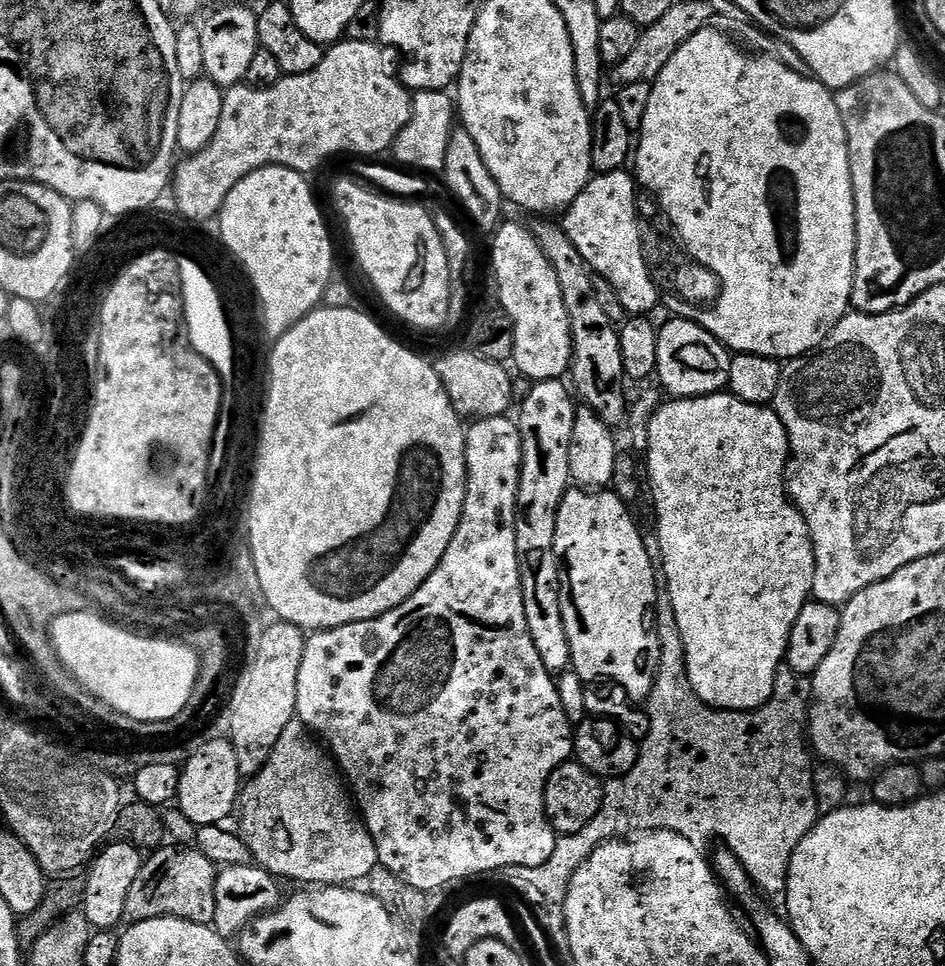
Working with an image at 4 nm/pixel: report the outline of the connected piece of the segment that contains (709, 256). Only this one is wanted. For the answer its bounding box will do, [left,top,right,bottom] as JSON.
[634,27,856,362]

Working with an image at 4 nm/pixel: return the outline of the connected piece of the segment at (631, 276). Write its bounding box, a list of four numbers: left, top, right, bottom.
[562,171,660,317]

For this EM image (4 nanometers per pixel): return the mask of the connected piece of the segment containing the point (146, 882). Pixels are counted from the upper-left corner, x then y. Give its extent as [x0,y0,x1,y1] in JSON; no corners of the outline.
[124,846,216,925]

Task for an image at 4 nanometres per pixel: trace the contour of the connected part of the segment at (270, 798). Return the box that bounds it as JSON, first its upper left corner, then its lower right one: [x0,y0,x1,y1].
[238,718,380,886]

